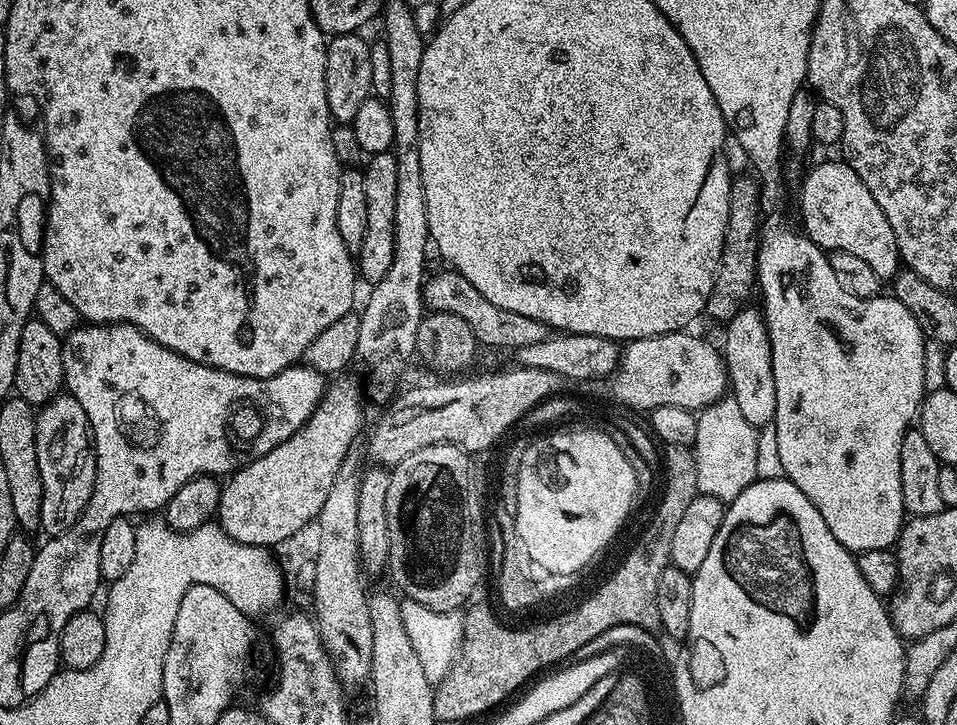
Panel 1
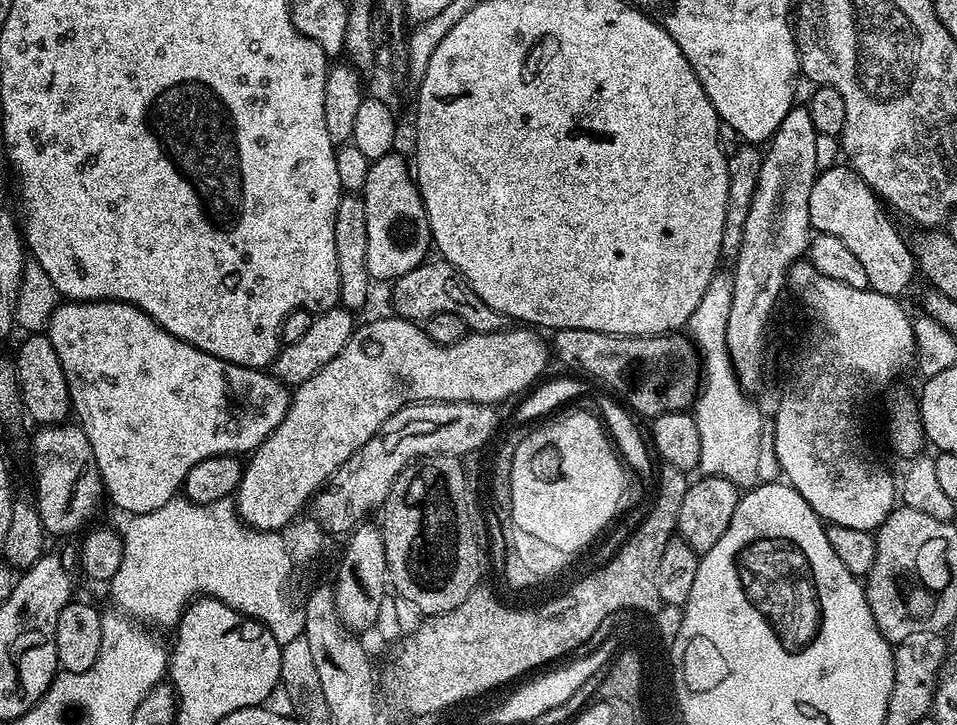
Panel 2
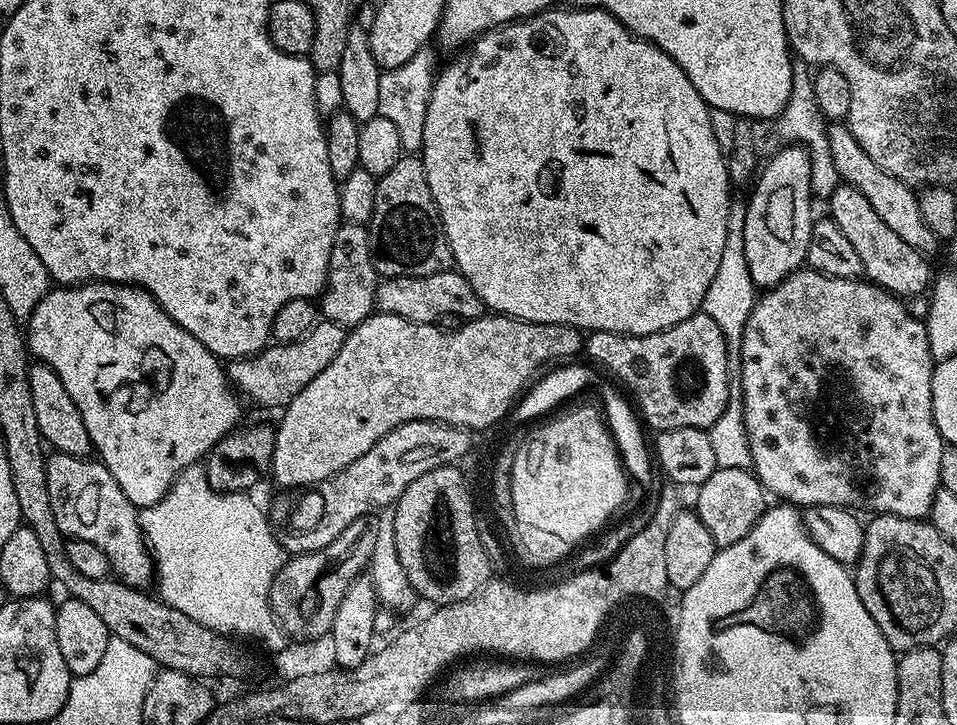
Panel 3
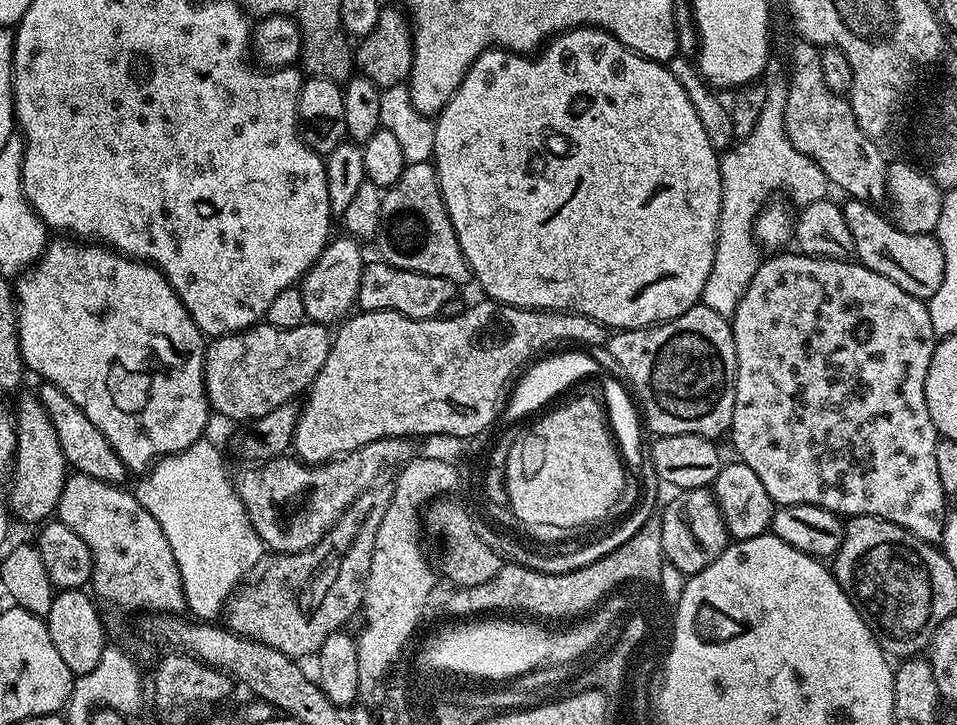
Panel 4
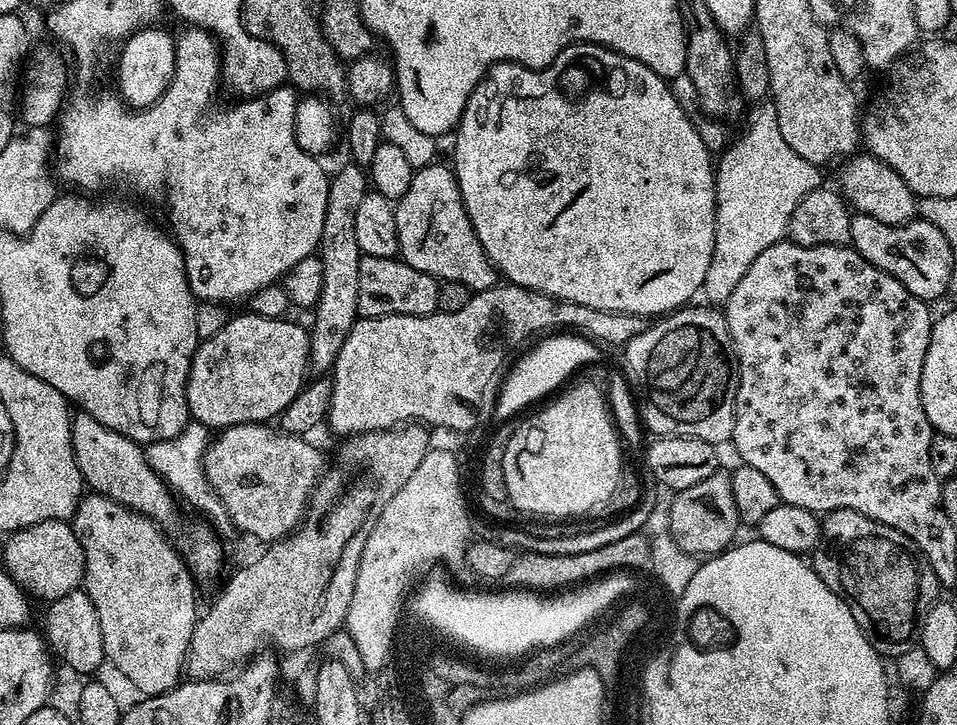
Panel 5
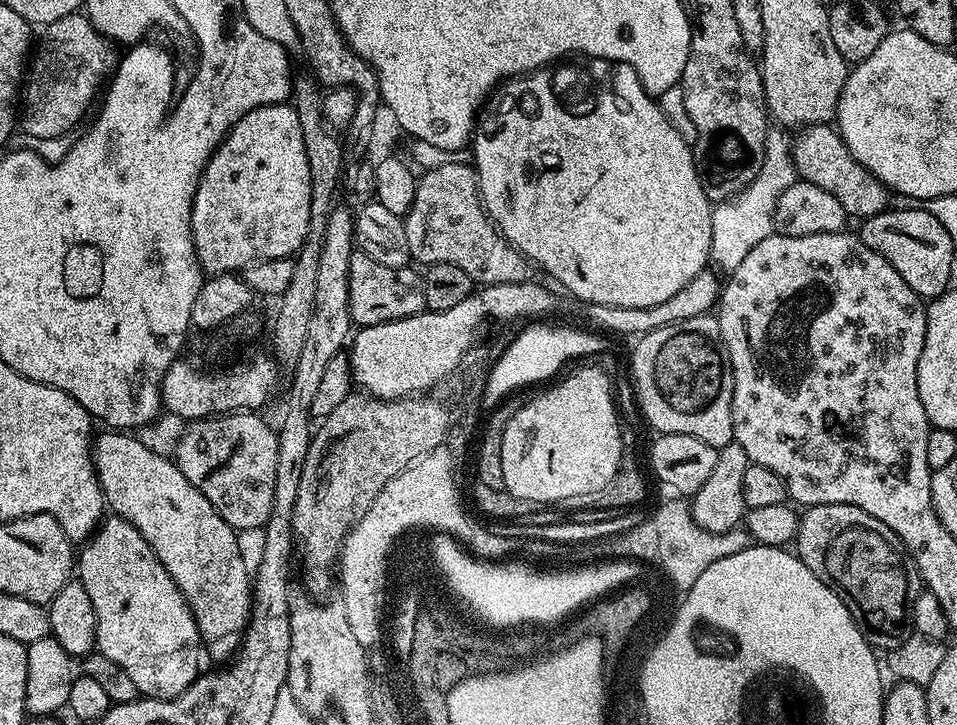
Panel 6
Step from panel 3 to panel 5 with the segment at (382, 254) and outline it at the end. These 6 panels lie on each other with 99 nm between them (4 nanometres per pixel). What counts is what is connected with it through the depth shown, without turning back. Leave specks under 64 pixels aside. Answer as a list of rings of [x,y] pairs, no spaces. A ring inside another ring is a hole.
[[[433,162],[425,168],[417,168],[412,173],[410,190],[395,201],[396,225],[398,226],[399,259],[405,260],[414,270],[422,270],[422,274],[430,274],[441,282],[462,282],[469,292],[485,292],[496,287],[498,273],[490,262],[486,250],[482,250],[482,242],[478,242],[478,234],[474,234],[474,226],[464,209],[462,194],[458,190],[456,174],[447,163]]]

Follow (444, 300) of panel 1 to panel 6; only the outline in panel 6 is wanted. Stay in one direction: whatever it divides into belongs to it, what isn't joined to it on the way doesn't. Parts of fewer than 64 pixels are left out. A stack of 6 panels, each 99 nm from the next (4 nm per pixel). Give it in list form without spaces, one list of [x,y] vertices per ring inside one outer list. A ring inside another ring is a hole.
[[[356,250],[350,258],[350,314],[356,326],[369,328],[375,324],[385,324],[401,320],[407,316],[417,316],[425,311],[426,290],[423,275],[415,267],[395,268],[374,262],[370,254]]]

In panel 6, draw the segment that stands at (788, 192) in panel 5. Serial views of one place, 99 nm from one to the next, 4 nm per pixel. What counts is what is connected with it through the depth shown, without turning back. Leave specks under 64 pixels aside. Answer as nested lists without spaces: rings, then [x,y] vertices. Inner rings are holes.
[[[769,127],[758,178],[754,178],[754,182],[750,182],[750,186],[746,186],[746,190],[739,192],[733,200],[721,200],[713,207],[710,260],[721,273],[734,271],[742,263],[742,258],[746,258],[746,254],[750,254],[758,242],[762,242],[762,238],[773,235],[774,210],[778,206],[778,198],[782,198],[782,190],[798,179],[792,161],[792,145],[789,137],[784,135],[786,132],[783,127]]]

